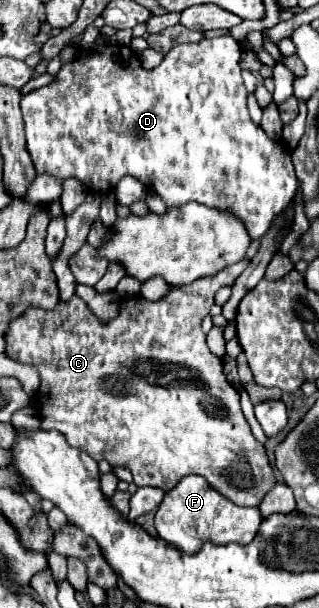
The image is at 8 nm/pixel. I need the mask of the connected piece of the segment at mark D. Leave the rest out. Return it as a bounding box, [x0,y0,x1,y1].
[21,24,297,240]

